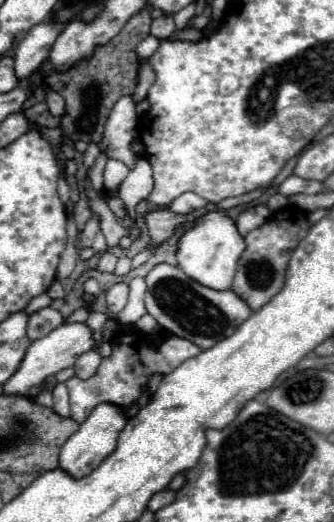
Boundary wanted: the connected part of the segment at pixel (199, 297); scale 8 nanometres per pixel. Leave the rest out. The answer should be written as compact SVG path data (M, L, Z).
M157 264L147 274L147 294L145 306L147 312L157 320L157 324L179 338L191 340L199 348L211 348L219 340L231 336L241 322L251 316L251 308L243 302L233 290L207 290L207 286L199 284L197 280L189 278L179 266L171 264Z

